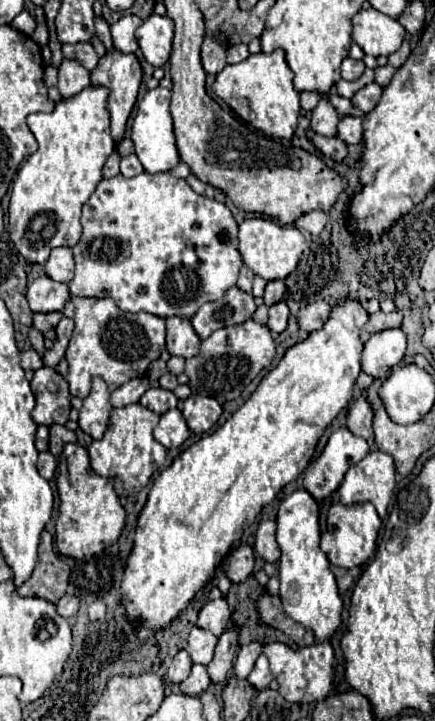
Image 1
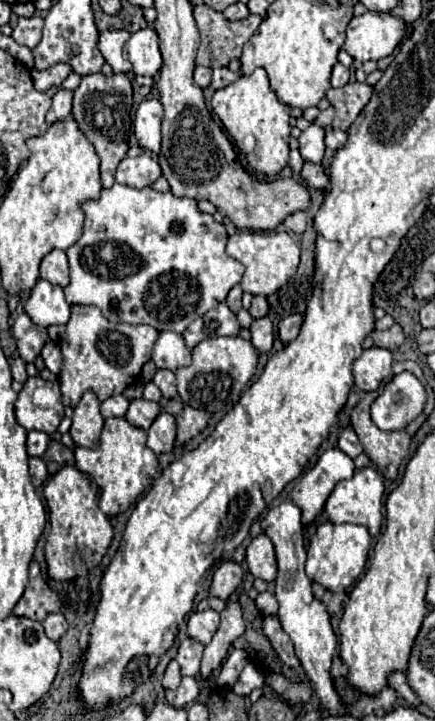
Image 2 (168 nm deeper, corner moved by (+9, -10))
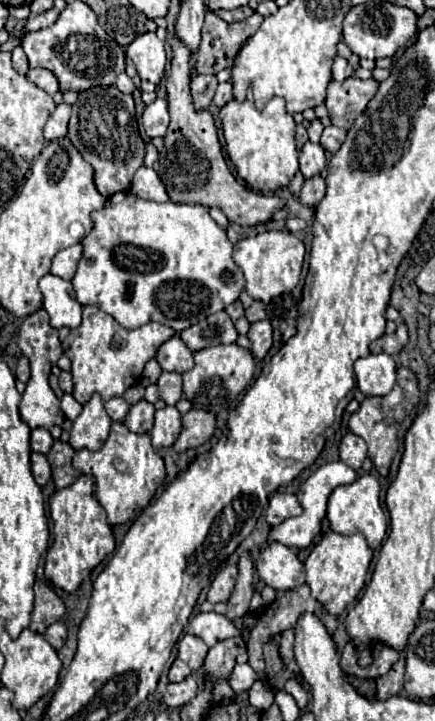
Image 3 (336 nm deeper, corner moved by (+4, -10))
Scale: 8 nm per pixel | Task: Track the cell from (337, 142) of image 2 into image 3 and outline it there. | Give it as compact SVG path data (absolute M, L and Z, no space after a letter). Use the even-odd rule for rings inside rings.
M330 125L330 127L326 127L326 129L322 131L320 145L322 145L326 151L336 153L336 151L340 149L340 145L344 143L344 139L346 139L346 131L344 131L344 129L340 129L340 127Z

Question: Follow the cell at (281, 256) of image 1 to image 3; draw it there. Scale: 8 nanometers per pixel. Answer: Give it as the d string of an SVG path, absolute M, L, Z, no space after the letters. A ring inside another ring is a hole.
M266 231L256 237L240 239L234 245L234 261L244 273L248 295L268 303L270 299L292 291L298 285L304 263L304 243L290 231Z

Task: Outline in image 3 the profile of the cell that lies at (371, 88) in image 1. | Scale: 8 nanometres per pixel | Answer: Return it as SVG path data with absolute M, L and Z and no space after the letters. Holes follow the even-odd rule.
M344 79L342 83L332 81L328 85L328 97L326 97L326 107L332 125L348 129L354 119L366 109L368 101L376 95L378 91L378 81L376 79Z

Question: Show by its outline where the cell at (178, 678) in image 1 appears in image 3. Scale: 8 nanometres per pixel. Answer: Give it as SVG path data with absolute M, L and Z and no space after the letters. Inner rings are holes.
M176 659L174 663L172 663L172 667L170 667L170 673L168 673L168 679L172 681L172 683L178 683L178 681L182 681L182 679L186 679L188 675L192 673L192 669L186 665L186 663L182 663L180 659Z

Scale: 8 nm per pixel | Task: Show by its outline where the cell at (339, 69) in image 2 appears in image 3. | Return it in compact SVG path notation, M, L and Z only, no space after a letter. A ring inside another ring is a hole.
M338 55L338 57L334 59L334 65L332 65L332 79L344 81L344 79L352 77L352 73L354 73L354 69L348 65L348 61Z

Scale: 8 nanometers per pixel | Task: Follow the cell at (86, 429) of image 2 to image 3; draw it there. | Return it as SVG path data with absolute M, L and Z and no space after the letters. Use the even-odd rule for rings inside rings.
M92 395L92 399L84 405L82 413L72 421L70 429L70 445L78 449L100 449L108 439L112 419L106 415L100 395Z

